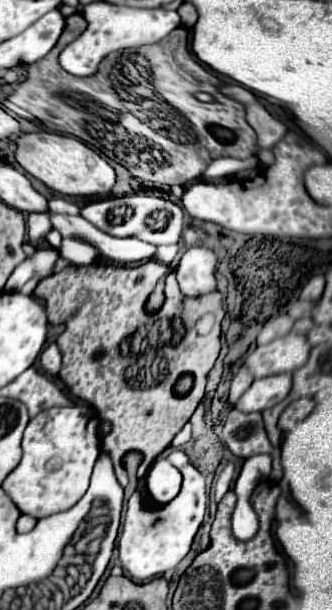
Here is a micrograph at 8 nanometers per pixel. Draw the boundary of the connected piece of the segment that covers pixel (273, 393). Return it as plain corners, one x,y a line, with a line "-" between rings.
279,373
263,379
255,379
253,385
243,393
237,409
243,413
265,411
287,397
291,391
291,373

